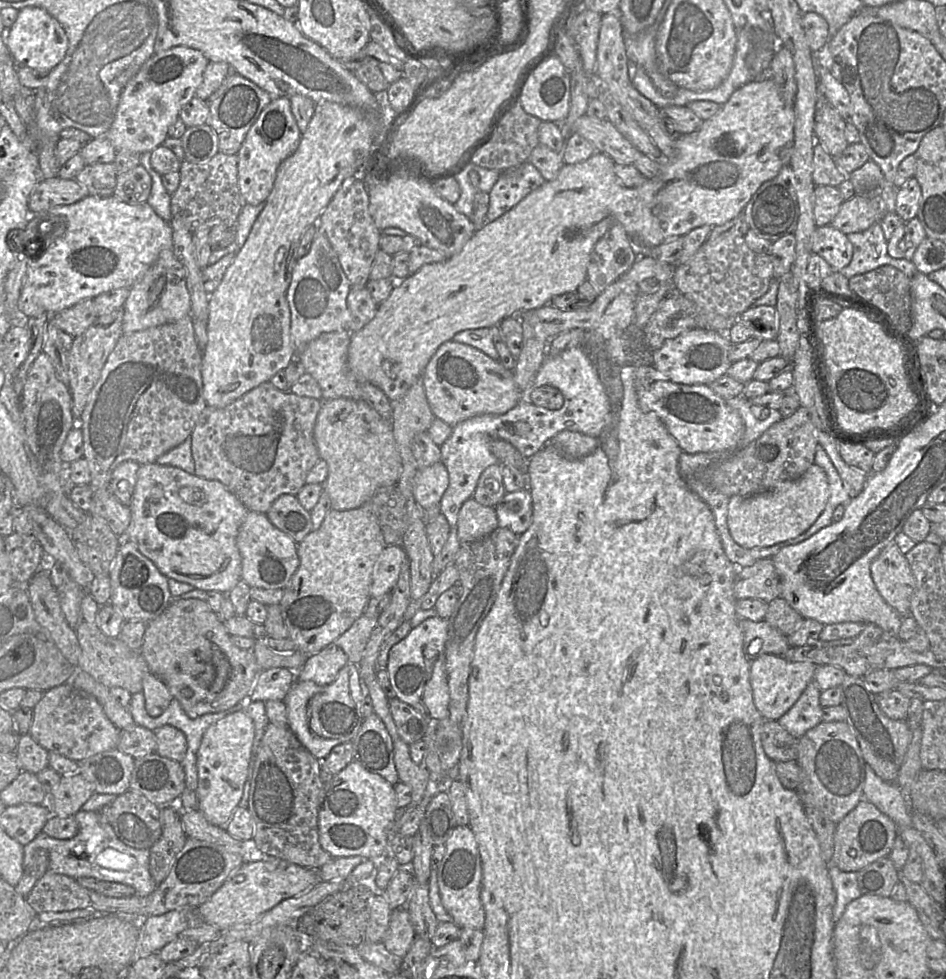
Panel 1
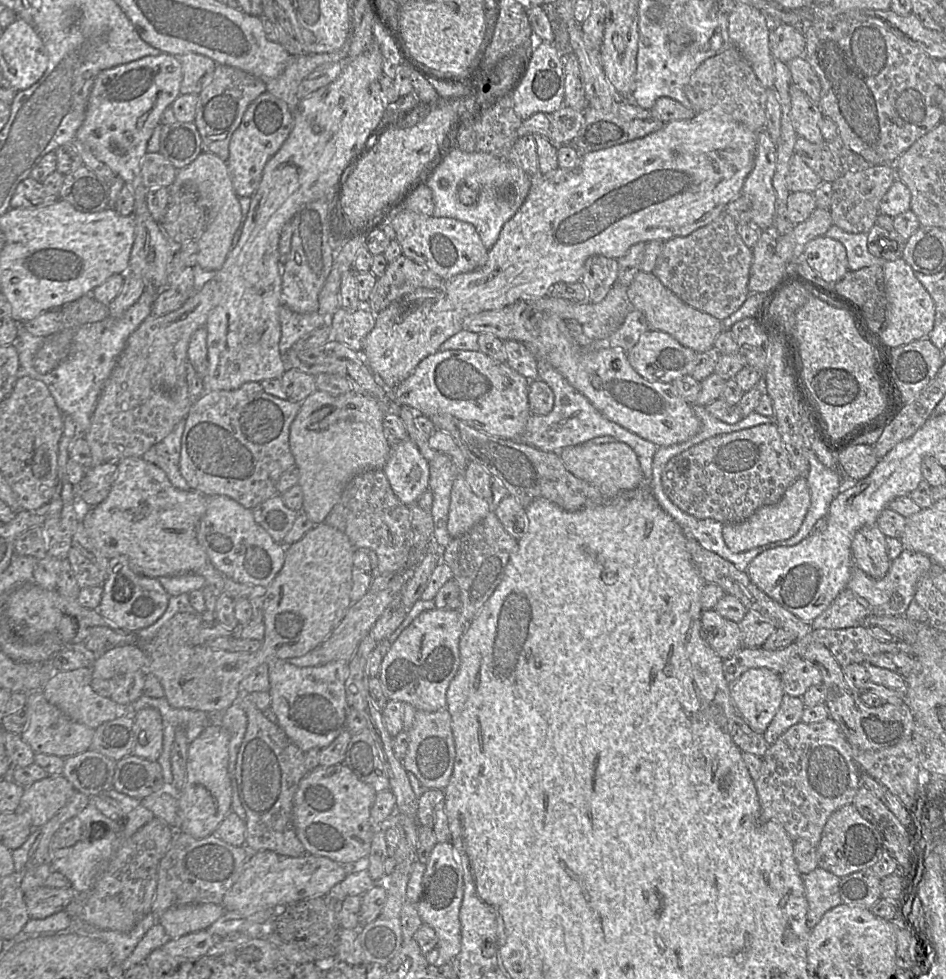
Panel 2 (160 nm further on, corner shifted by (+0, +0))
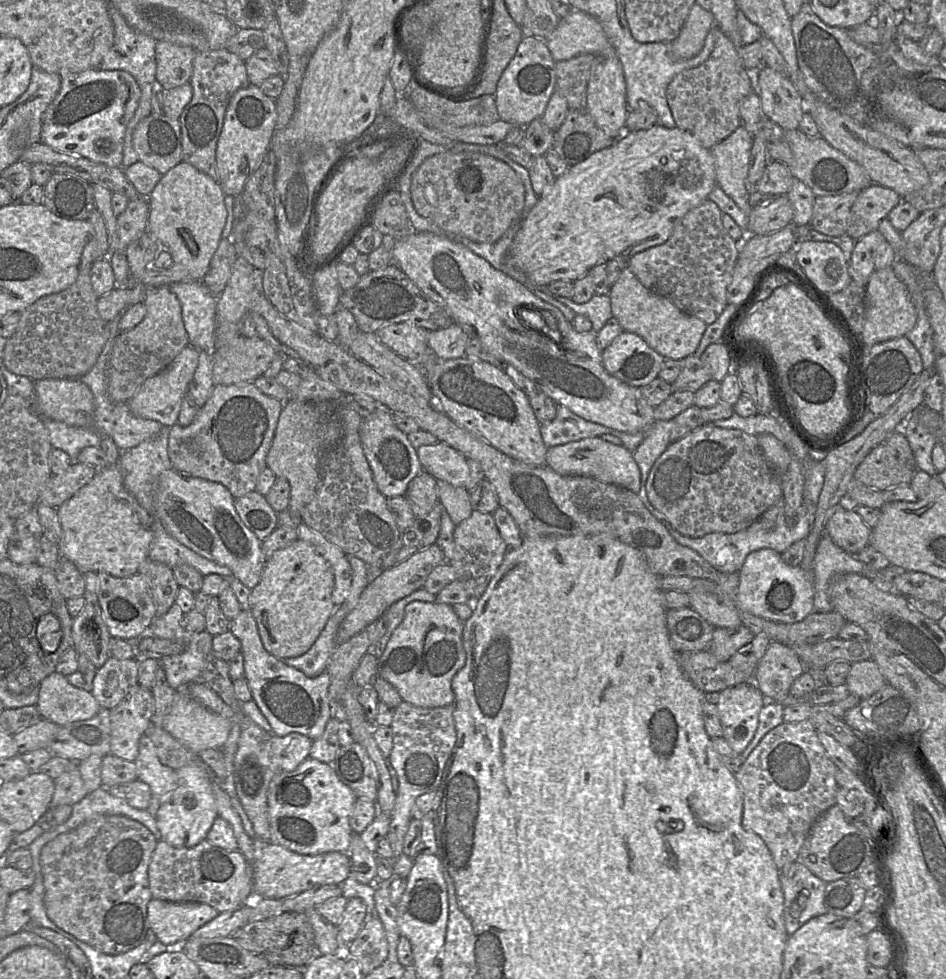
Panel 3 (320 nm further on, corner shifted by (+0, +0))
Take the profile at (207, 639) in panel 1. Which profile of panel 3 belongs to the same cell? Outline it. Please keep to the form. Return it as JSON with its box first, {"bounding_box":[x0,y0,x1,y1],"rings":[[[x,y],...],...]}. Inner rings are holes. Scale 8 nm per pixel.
{"bounding_box":[250,539,336,659],"rings":[[[296,539],[266,559],[261,579],[251,590],[250,612],[264,648],[279,659],[306,653],[336,609],[332,602],[334,573],[309,542]]]}

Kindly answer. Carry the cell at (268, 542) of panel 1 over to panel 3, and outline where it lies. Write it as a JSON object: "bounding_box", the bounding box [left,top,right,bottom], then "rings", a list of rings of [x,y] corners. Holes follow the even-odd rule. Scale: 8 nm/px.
{"bounding_box":[154,469,267,590],"rings":[[[175,469],[165,471],[158,478],[154,516],[179,543],[206,559],[228,567],[233,576],[250,590],[259,583],[267,559],[262,552],[262,541],[242,522],[234,506],[234,497],[223,485],[183,476]]]}

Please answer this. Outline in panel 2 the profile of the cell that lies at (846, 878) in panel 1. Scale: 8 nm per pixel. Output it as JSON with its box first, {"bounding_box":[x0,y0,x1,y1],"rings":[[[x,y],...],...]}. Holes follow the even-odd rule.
{"bounding_box":[802,868,842,929],"rings":[[[823,868],[802,874],[808,902],[807,924],[812,929],[830,909],[842,904],[840,878]]]}

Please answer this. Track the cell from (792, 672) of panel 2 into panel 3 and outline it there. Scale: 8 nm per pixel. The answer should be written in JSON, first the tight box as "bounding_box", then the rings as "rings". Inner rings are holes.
{"bounding_box":[746,642,806,702],"rings":[[[771,642],[753,680],[746,683],[754,683],[768,702],[777,702],[790,695],[792,683],[805,671],[806,666],[791,647]]]}

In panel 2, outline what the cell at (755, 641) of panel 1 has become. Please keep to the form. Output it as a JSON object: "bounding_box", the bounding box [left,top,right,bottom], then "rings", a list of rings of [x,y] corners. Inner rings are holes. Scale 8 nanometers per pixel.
{"bounding_box":[701,610,743,660],"rings":[[[703,610],[701,635],[711,649],[723,660],[743,648],[738,623],[722,617],[715,610]]]}

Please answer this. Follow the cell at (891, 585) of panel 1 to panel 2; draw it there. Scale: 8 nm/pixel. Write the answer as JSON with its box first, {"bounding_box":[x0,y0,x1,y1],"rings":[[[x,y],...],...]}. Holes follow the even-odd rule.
{"bounding_box":[851,527,891,579],"rings":[[[877,527],[860,528],[851,543],[854,564],[873,579],[882,579],[888,572],[891,560],[887,552],[886,536]]]}

